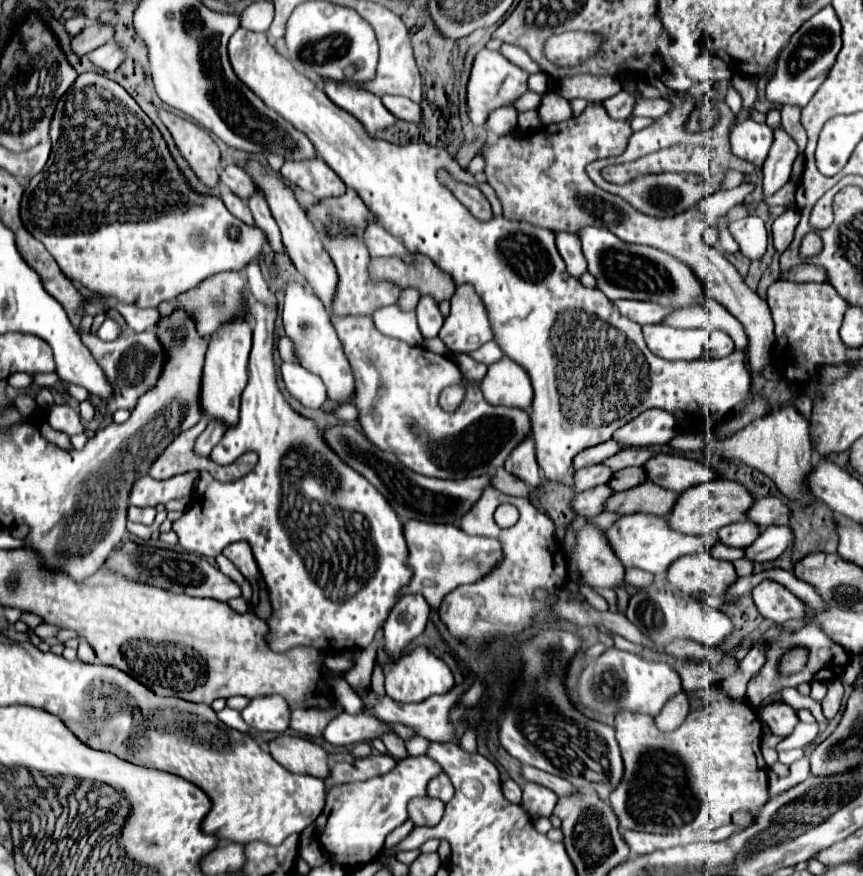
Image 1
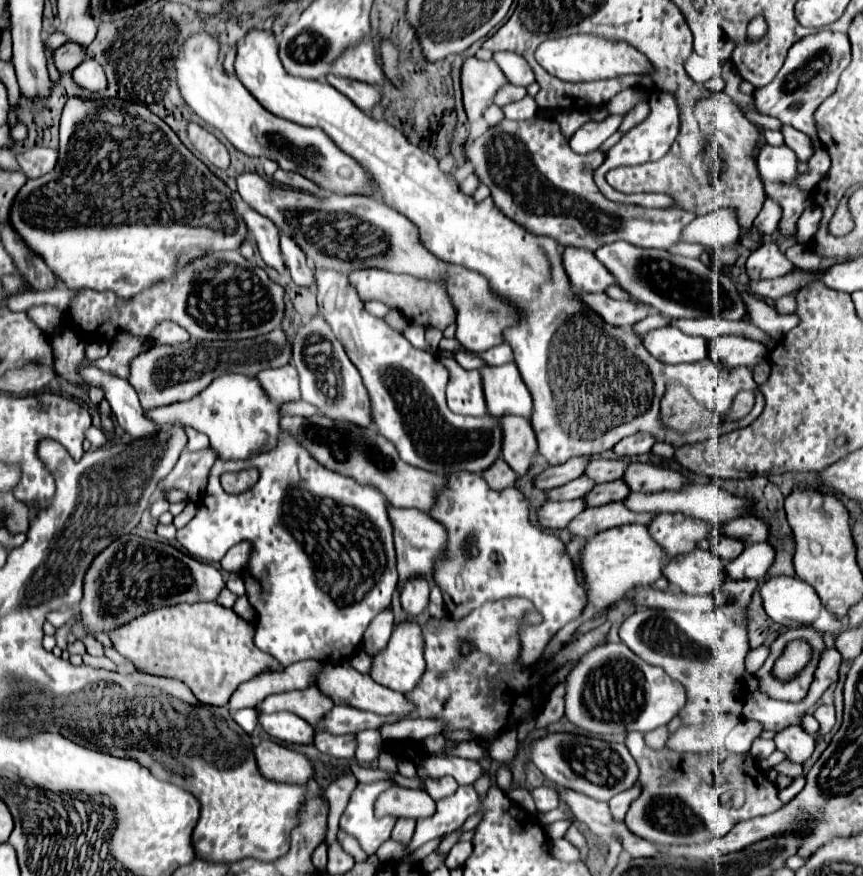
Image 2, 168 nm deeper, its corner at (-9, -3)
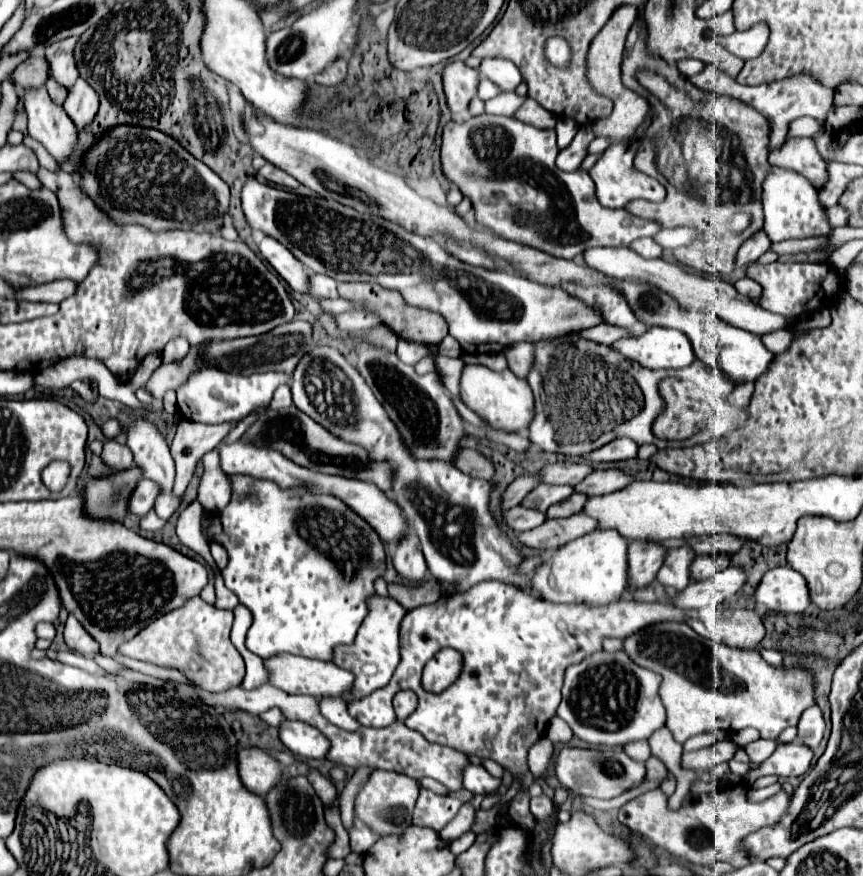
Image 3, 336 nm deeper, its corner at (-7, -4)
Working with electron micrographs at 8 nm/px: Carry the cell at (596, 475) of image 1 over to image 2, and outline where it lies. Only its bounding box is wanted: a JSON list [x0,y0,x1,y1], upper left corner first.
[549,475,595,501]

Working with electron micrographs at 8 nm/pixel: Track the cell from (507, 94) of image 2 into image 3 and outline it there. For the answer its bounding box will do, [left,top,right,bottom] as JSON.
[477,78,501,100]

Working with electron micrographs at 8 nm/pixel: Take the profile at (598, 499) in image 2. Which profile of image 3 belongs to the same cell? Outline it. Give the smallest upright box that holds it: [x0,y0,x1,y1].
[545,494,589,518]

